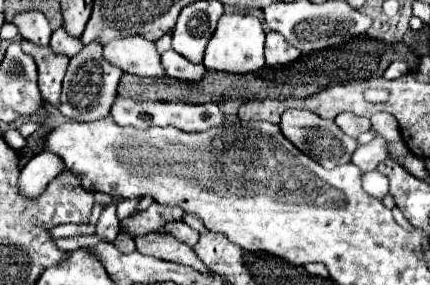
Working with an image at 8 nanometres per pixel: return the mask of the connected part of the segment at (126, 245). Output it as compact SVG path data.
M123 232L118 234L116 240L114 241L114 245L119 247L124 254L129 254L136 250L134 239Z

